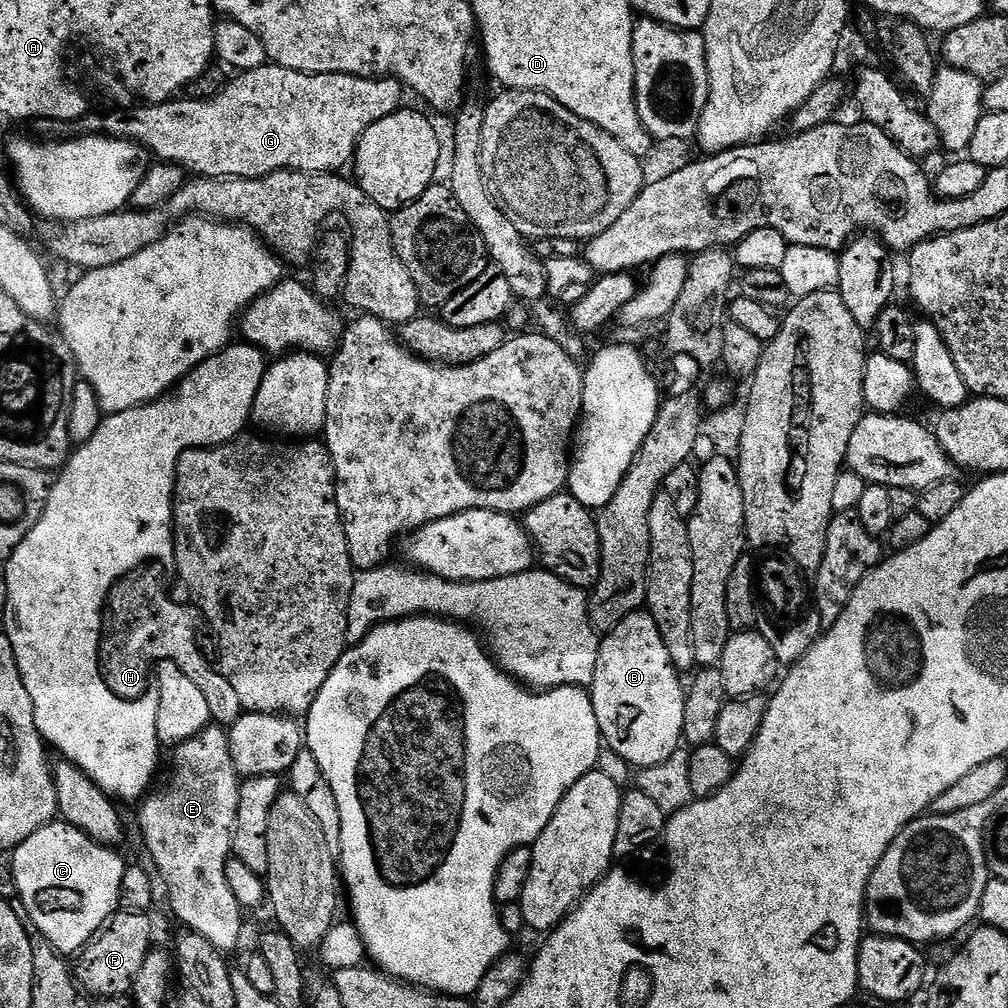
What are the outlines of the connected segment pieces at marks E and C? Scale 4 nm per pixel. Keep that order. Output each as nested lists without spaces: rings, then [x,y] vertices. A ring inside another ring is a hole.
[[[210,726],[206,730],[202,730],[194,738],[190,738],[186,742],[179,744],[171,753],[172,769],[168,772],[168,777],[164,781],[161,779],[143,797],[140,808],[140,836],[144,839],[144,848],[148,851],[148,856],[152,859],[152,864],[157,868],[159,879],[164,881],[164,885],[168,887],[167,903],[172,904],[172,912],[181,920],[183,927],[189,932],[197,932],[202,934],[202,938],[206,938],[206,942],[210,942],[220,952],[231,954],[240,944],[240,931],[244,928],[244,920],[241,906],[234,893],[230,890],[230,885],[226,880],[226,864],[229,857],[232,856],[232,831],[236,825],[236,815],[238,814],[238,794],[240,793],[240,782],[242,777],[234,770],[234,762],[230,758],[230,742],[228,741],[228,733],[223,727]]]
[[[53,822],[30,834],[30,838],[11,853],[14,882],[22,902],[26,902],[26,910],[30,910],[32,928],[50,940],[57,952],[79,953],[92,937],[94,929],[101,928],[120,908],[126,860],[116,851],[115,847],[94,842],[94,838],[80,828]],[[76,896],[92,896],[92,908],[88,904],[80,904]]]

